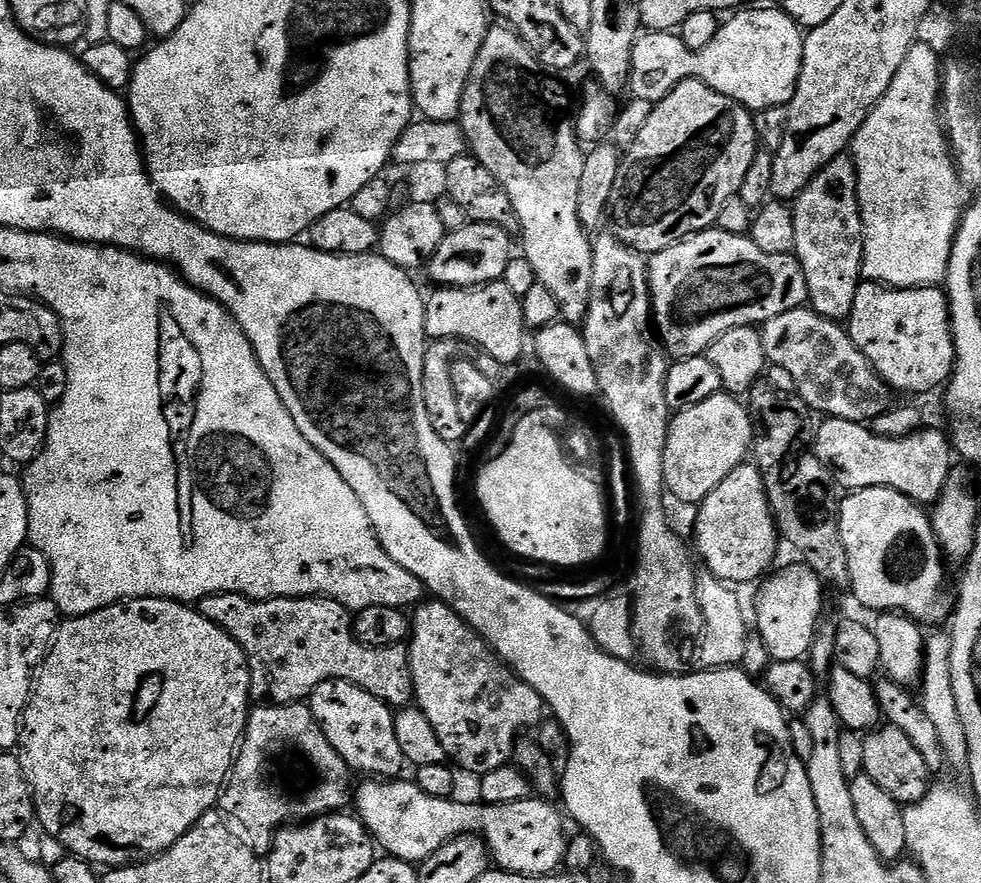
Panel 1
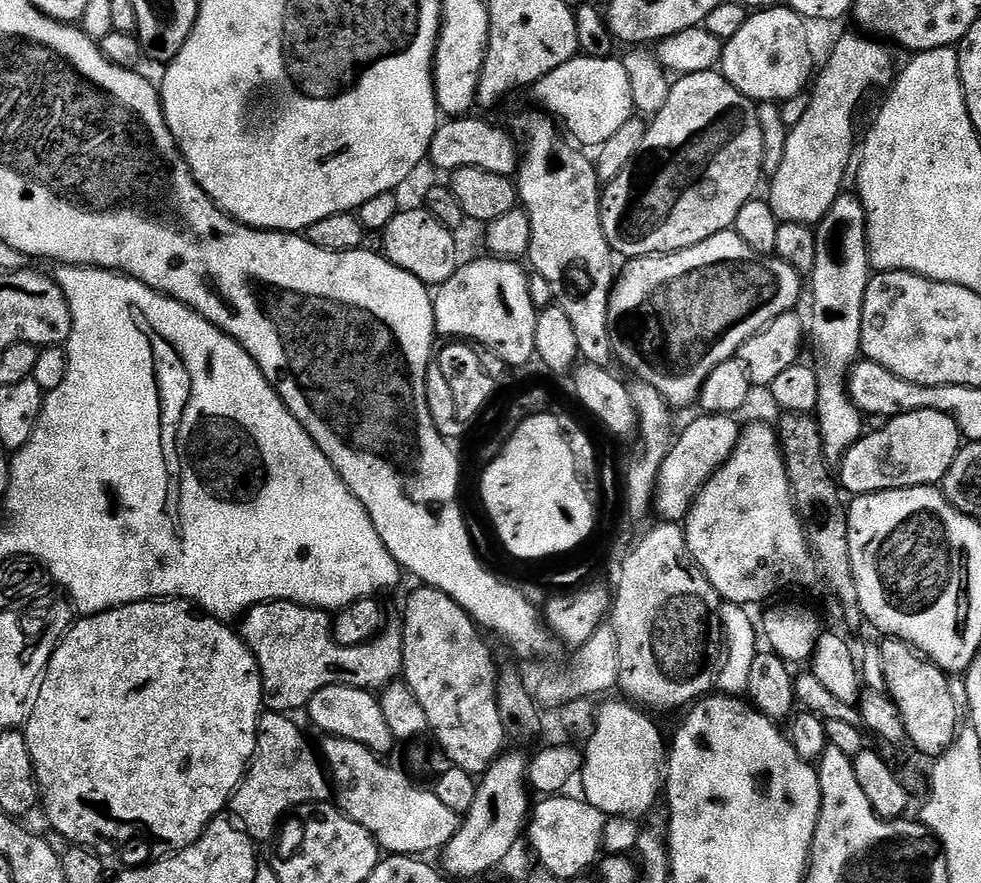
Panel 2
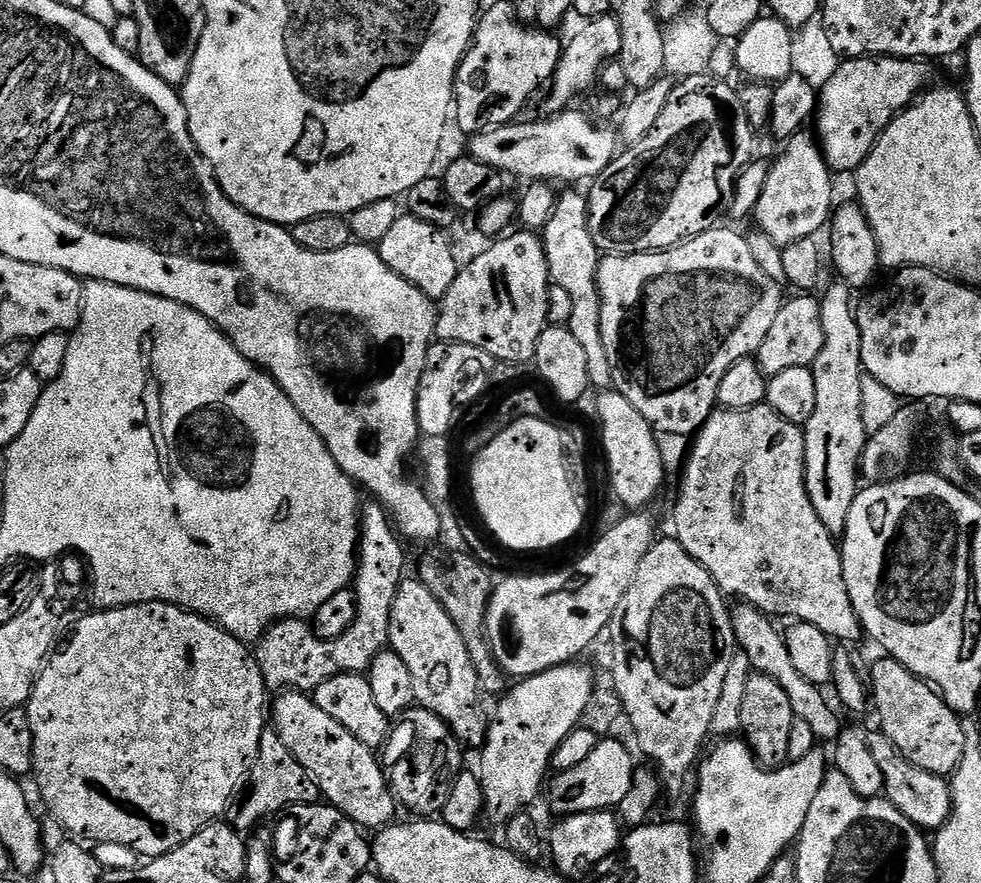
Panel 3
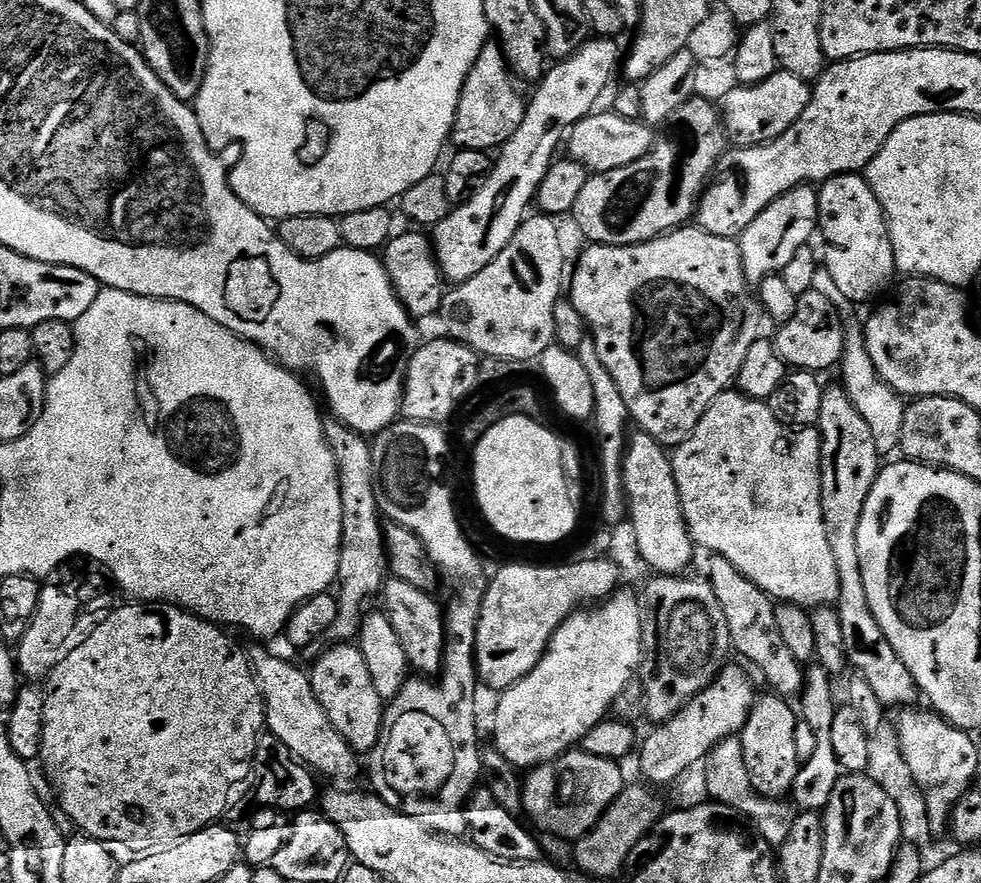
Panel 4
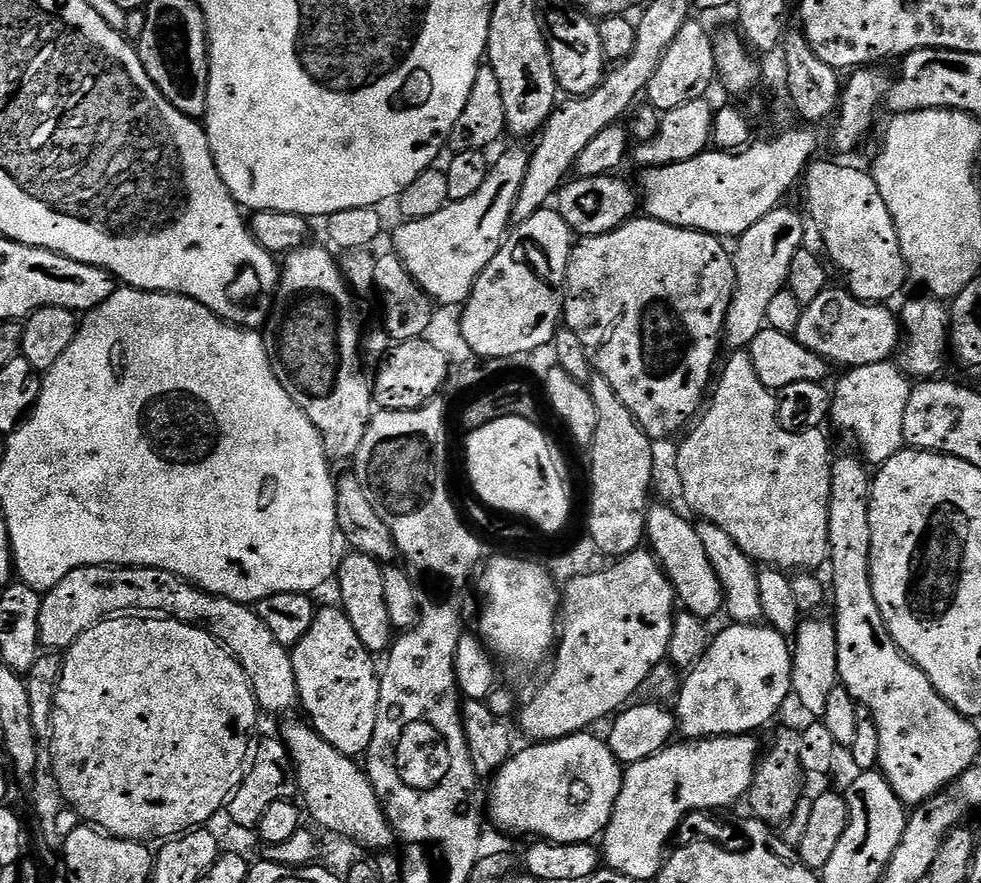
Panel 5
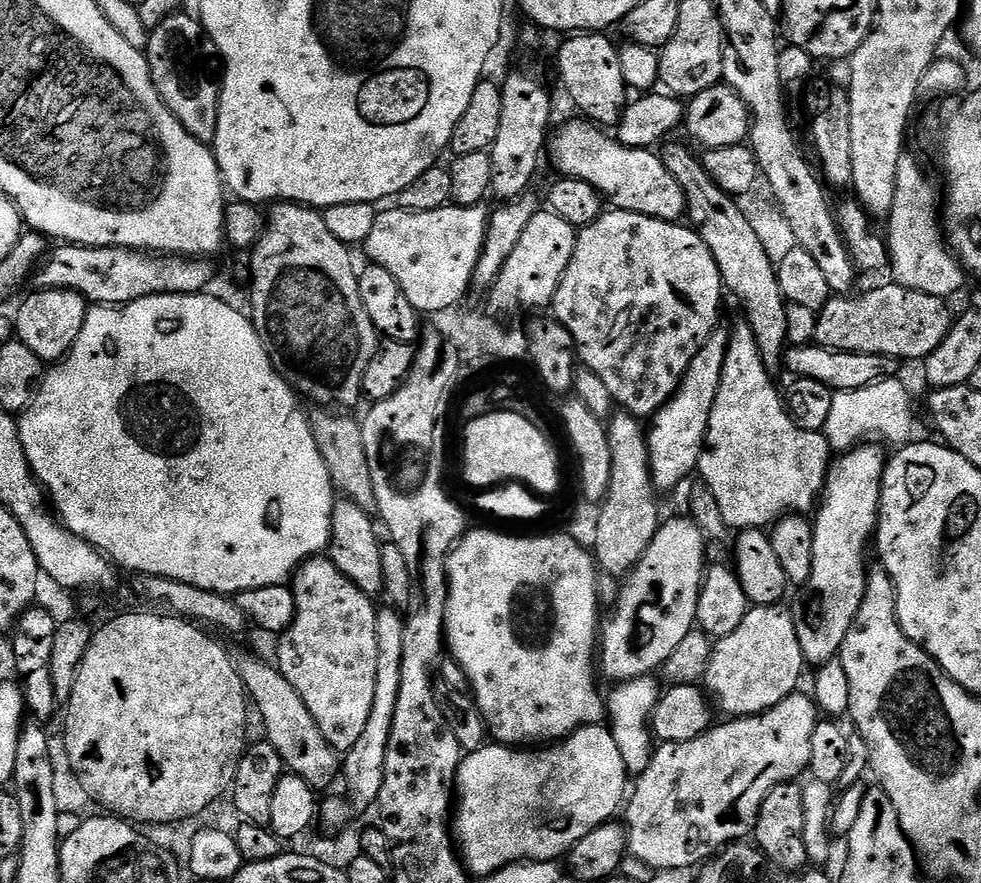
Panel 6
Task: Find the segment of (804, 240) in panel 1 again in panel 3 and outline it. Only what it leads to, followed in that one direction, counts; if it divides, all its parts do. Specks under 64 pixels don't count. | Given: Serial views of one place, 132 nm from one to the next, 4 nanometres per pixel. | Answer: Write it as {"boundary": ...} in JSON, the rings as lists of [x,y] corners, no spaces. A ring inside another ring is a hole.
{"boundary":[[[836,282],[829,286],[828,293],[820,300],[820,321],[824,331],[824,345],[811,367],[818,395],[816,395],[814,414],[810,422],[803,425],[804,485],[810,502],[814,506],[814,514],[822,518],[822,526],[826,526],[826,530],[834,538],[843,537],[846,522],[850,518],[850,506],[854,506],[856,493],[862,487],[861,460],[870,437],[862,420],[862,380],[866,373],[862,362],[862,338],[858,330],[852,295],[854,295],[852,288],[843,282]]]}

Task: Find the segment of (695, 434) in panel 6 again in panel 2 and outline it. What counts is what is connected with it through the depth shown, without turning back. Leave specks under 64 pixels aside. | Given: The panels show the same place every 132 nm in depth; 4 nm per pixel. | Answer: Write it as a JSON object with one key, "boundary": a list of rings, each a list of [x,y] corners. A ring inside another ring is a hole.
{"boundary":[[[867,35],[864,36],[844,36],[835,41],[832,45],[832,53],[830,54],[827,61],[822,64],[822,67],[819,69],[820,77],[815,77],[814,83],[811,85],[810,91],[812,90],[812,96],[807,97],[808,105],[806,106],[806,114],[802,114],[802,118],[796,124],[791,125],[788,137],[786,138],[786,154],[782,154],[782,162],[778,166],[778,170],[770,178],[770,183],[772,184],[768,188],[768,193],[766,193],[766,199],[768,205],[774,210],[776,219],[783,222],[789,220],[790,222],[798,222],[799,224],[806,224],[809,226],[815,226],[820,223],[820,219],[826,214],[826,210],[830,208],[836,201],[837,197],[842,194],[842,189],[840,188],[844,184],[844,171],[848,168],[848,159],[853,159],[854,148],[852,152],[852,143],[857,143],[858,132],[856,136],[856,111],[860,108],[860,103],[864,100],[864,95],[867,94],[871,88],[880,88],[883,89],[885,86],[891,85],[894,79],[894,68],[892,72],[892,56],[883,48],[885,45],[881,43],[879,39],[869,38]]]}

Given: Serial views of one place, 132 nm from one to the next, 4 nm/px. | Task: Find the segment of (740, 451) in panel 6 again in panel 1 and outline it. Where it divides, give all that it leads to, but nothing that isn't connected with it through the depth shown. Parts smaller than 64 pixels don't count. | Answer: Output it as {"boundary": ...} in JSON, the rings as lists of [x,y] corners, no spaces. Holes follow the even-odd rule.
{"boundary":[[[755,463],[739,464],[698,507],[694,539],[711,575],[737,586],[759,581],[773,567],[778,529]]]}

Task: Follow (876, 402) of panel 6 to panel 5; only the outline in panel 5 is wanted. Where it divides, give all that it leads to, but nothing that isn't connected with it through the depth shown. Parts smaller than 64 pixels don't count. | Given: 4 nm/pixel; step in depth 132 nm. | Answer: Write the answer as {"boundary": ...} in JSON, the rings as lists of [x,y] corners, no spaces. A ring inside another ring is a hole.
{"boundary":[[[891,361],[872,363],[870,366],[856,367],[845,371],[832,395],[831,423],[840,429],[855,434],[861,448],[863,457],[874,466],[884,464],[899,453],[904,447],[903,419],[905,417],[906,405],[912,393],[912,384],[909,377]]]}

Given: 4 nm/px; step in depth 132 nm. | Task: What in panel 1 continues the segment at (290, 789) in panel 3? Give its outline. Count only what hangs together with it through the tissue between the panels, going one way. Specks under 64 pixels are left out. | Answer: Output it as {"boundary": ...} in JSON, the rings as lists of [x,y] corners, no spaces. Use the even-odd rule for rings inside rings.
{"boundary":[[[264,702],[249,711],[244,738],[240,741],[232,771],[221,791],[219,807],[246,826],[248,842],[253,850],[266,854],[272,848],[272,837],[289,822],[297,818],[336,814],[347,809],[344,807],[347,804],[349,807],[354,796],[352,779],[352,769],[340,757],[338,750],[330,746],[330,738],[326,738],[307,703]],[[280,760],[292,764],[288,768],[288,776],[294,783],[308,780],[308,789],[301,796],[291,796],[280,789]]]}

